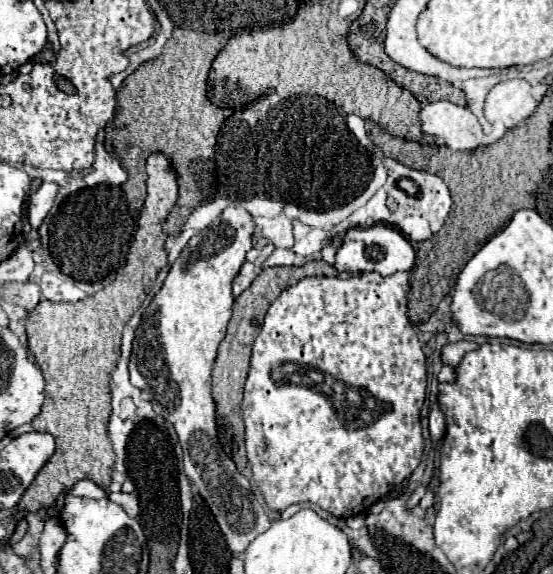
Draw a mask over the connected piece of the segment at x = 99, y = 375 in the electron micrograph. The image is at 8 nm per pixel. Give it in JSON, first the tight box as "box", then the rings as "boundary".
{"box":[21,152,177,512],"boundary":[[[157,152],[147,158],[147,198],[139,216],[133,246],[119,278],[81,302],[41,302],[27,318],[29,350],[33,352],[45,376],[45,406],[31,422],[39,432],[55,436],[55,456],[41,468],[21,502],[27,512],[51,508],[55,500],[67,494],[77,480],[93,480],[97,486],[111,486],[115,464],[113,444],[107,424],[111,416],[111,372],[121,352],[121,332],[129,318],[147,298],[157,274],[167,266],[163,222],[177,202],[177,174],[165,154]]]}

